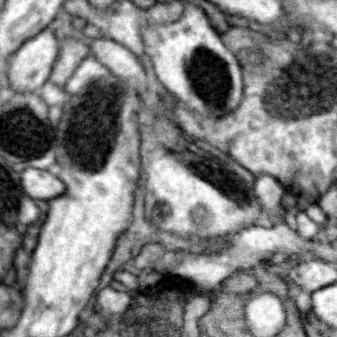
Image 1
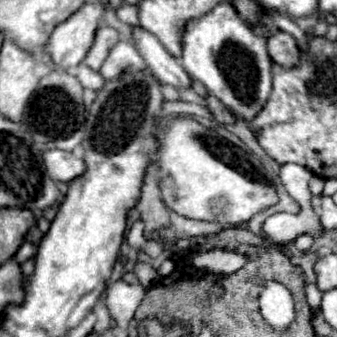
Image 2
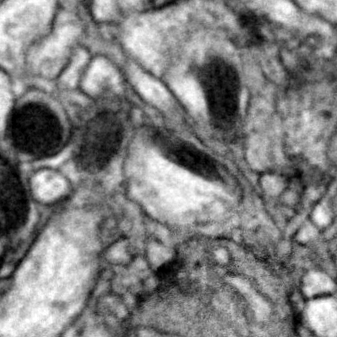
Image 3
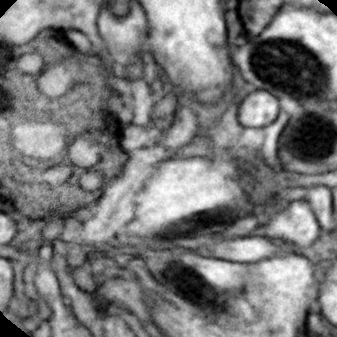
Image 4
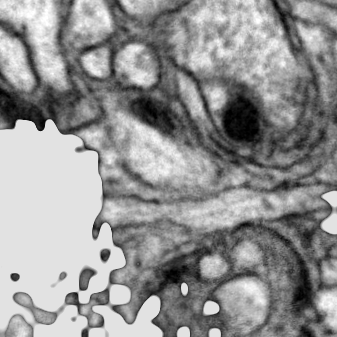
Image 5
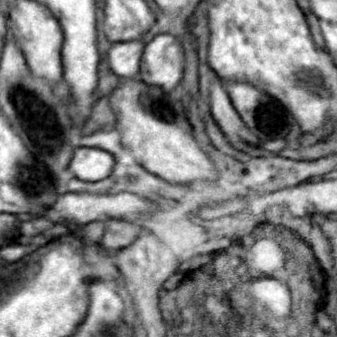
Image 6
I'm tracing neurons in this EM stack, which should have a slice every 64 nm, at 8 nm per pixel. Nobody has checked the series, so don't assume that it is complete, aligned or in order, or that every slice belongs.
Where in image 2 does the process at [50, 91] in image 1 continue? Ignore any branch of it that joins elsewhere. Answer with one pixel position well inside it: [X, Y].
[90, 80]

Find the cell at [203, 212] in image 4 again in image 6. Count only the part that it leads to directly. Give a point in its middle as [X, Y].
[154, 128]

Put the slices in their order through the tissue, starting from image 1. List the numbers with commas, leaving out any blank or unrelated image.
1, 2, 3, 4, 5, 6

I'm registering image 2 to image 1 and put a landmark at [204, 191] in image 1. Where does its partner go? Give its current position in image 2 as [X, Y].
[227, 179]

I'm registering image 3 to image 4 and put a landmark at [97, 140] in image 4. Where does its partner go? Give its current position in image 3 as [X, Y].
[186, 280]

